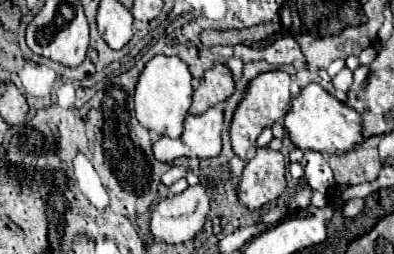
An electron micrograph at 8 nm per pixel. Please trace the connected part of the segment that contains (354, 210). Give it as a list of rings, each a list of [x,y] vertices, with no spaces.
[[[350,199],[344,209],[342,209],[342,215],[346,219],[356,219],[360,213],[364,211],[364,199]]]

